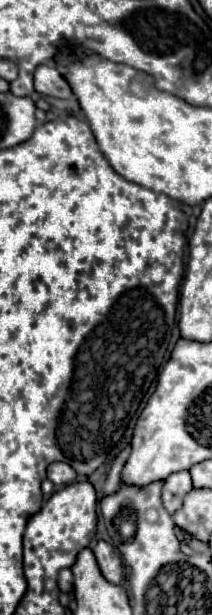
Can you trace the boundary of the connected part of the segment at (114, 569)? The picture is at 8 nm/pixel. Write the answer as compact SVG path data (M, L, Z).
M97 541L93 547L93 553L95 553L97 565L99 565L103 577L109 583L119 585L121 577L123 577L123 567L121 567L121 555L117 553L117 549L105 541Z

